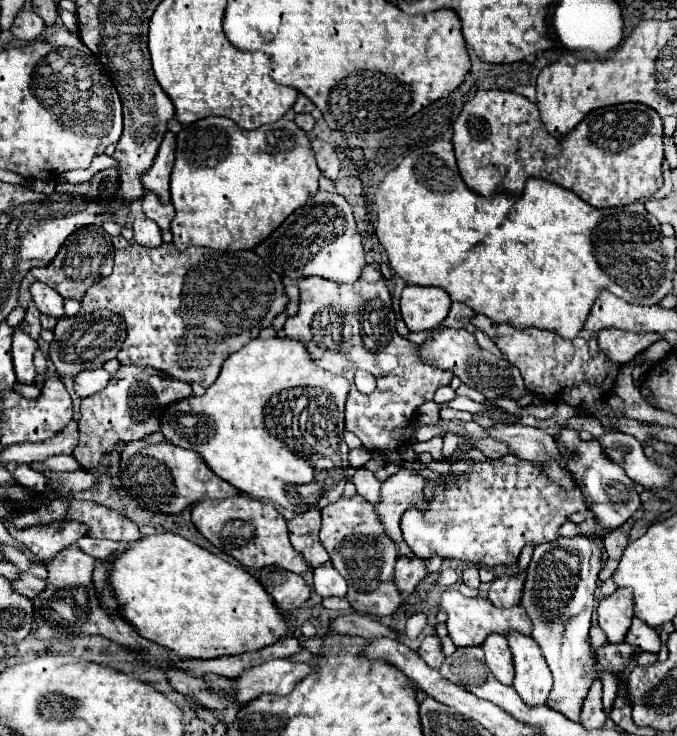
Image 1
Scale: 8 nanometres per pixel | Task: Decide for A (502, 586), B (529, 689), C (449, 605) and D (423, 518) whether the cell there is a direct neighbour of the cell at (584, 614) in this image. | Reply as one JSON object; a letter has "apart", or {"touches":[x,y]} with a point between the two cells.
{"A":{"touches":[522,587]},"B":{"touches":[546,664]},"C":{"touches":[527,617]},"D":{"touches":[547,541]}}

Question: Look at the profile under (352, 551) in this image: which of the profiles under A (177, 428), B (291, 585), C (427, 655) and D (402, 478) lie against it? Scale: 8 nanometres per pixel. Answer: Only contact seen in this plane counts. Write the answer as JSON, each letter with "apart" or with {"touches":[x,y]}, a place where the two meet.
{"A":{"touches":[332,503]},"B":"apart","C":"apart","D":{"touches":[383,526]}}

